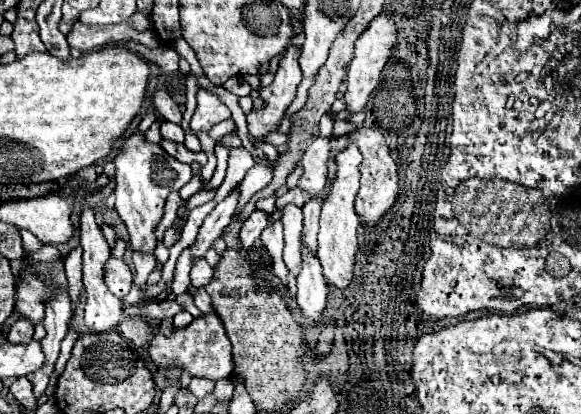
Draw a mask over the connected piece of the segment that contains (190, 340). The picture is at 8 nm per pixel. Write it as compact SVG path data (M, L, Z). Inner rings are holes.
M206 314L204 318L196 318L190 326L184 330L172 330L170 336L164 336L162 330L154 330L154 338L150 342L150 358L158 366L170 366L170 368L184 368L192 376L198 378L210 378L210 380L222 380L230 378L234 370L232 360L232 344L226 336L224 324L216 314Z

